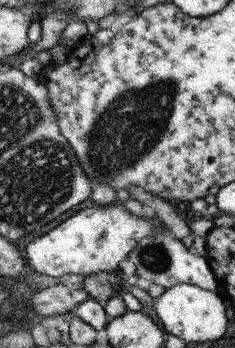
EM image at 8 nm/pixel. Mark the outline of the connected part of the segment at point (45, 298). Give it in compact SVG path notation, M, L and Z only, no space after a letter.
M58 284L38 291L30 299L29 308L41 316L71 314L81 302L85 302L89 298L89 294L84 288L72 290L63 284Z

